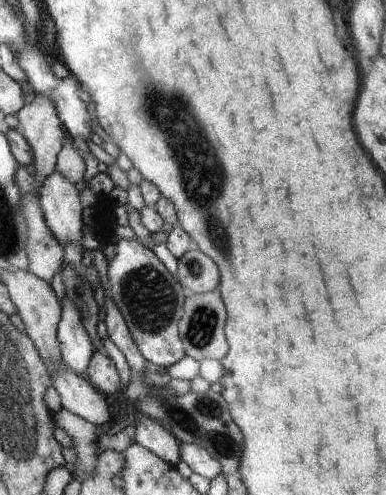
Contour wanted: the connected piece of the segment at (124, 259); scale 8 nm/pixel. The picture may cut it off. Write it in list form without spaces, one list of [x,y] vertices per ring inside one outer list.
[[[98,196],[98,201],[89,211],[98,214],[100,228],[110,232],[106,240],[114,245],[114,257],[108,261],[110,299],[119,309],[131,338],[145,361],[169,368],[186,357],[178,335],[178,324],[188,294],[149,247],[137,239],[127,240],[115,236],[112,207],[109,197]]]

